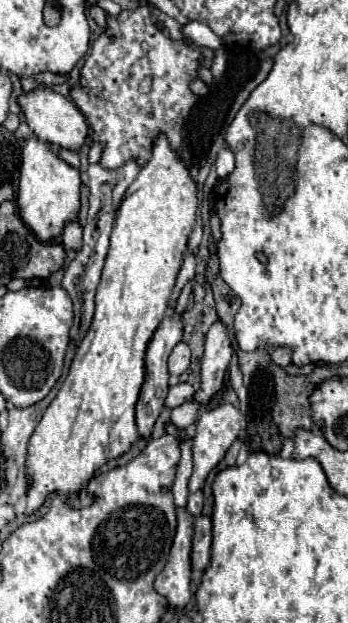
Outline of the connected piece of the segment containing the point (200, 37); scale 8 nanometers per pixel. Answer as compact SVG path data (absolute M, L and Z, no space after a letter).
M190 20L190 22L182 24L182 34L186 40L190 40L196 46L206 46L212 50L222 48L222 40L208 26L204 26L204 22Z

